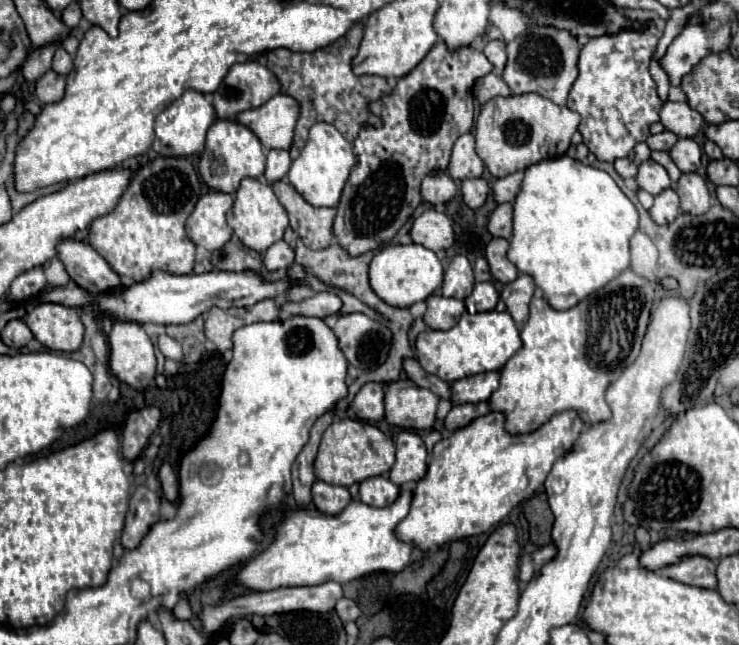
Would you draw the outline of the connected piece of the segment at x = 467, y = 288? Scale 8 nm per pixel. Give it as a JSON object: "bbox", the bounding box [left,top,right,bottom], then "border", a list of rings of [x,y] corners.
{"bbox":[443,254,475,300],"border":[[[461,254],[451,258],[451,264],[445,272],[445,282],[443,282],[443,296],[447,298],[457,298],[463,300],[471,294],[471,288],[475,286],[473,278],[473,268],[469,260]]]}

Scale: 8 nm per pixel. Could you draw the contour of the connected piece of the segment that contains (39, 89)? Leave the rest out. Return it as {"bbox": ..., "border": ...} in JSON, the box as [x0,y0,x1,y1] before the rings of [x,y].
{"bbox":[35,70,65,106],"border":[[[49,70],[43,78],[37,80],[37,84],[35,84],[35,96],[37,96],[37,100],[39,100],[41,106],[63,100],[63,96],[65,96],[65,78],[59,76],[57,72]]]}

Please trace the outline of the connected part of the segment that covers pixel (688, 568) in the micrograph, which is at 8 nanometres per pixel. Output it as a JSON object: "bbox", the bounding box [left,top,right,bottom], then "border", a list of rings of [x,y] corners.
{"bbox":[659,554,717,590],"border":[[[695,554],[695,556],[683,558],[677,564],[661,568],[659,572],[663,576],[667,576],[667,578],[677,580],[677,582],[683,582],[683,584],[689,584],[689,586],[697,586],[697,588],[713,590],[713,588],[717,588],[715,570],[717,570],[717,562],[715,560]]]}

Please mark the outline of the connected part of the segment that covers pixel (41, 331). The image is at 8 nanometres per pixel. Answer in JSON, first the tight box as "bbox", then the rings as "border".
{"bbox":[27,304,83,352],"border":[[[37,304],[27,314],[33,336],[57,352],[75,352],[83,342],[83,324],[77,310],[61,304]]]}

